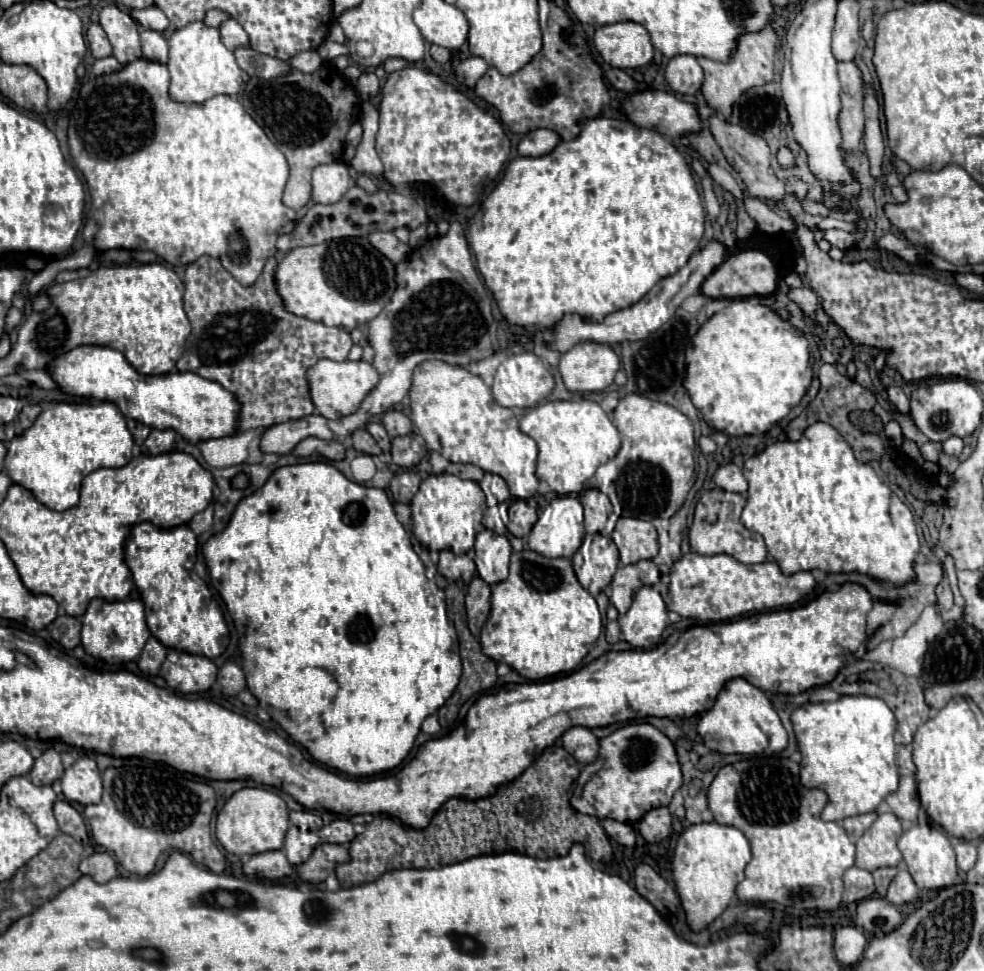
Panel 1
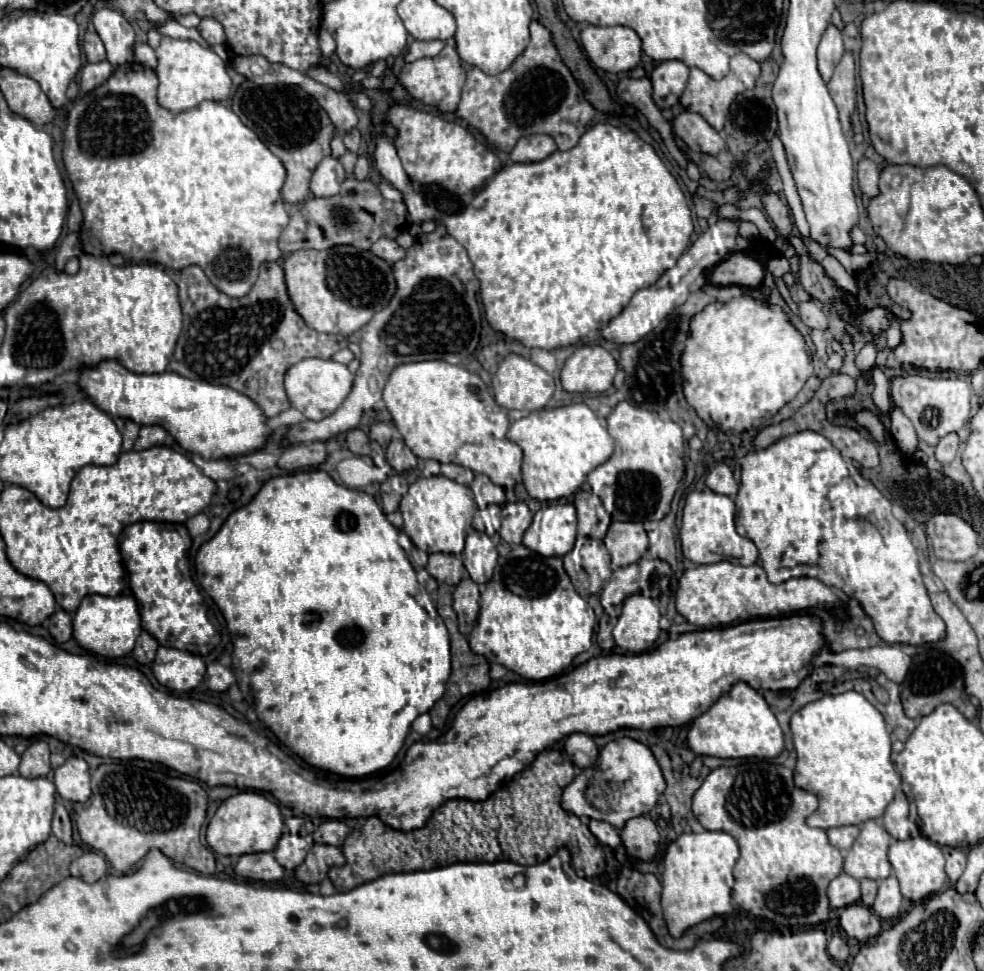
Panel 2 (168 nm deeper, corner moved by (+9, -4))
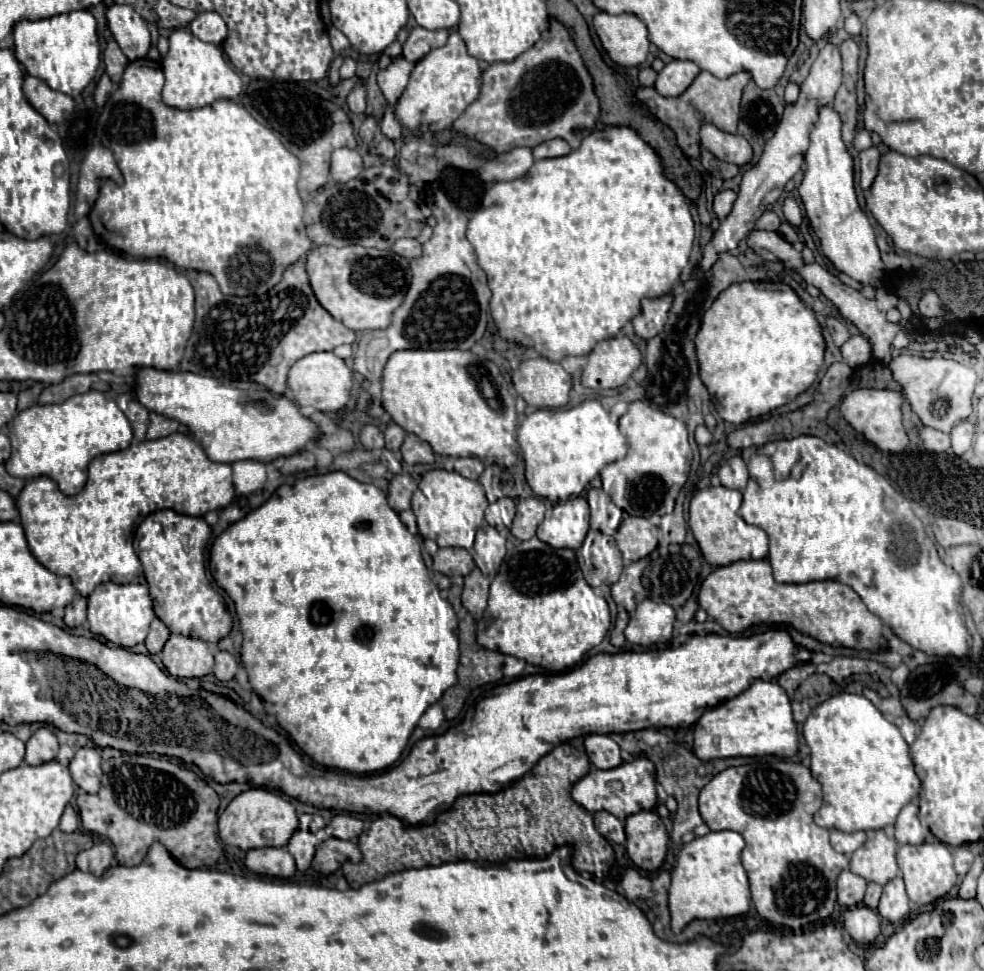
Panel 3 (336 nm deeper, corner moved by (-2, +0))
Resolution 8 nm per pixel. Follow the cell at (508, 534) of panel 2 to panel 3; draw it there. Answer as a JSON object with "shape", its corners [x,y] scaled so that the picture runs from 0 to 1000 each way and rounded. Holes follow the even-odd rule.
{"shape":[[[538,512],[525,516],[525,530],[521,535],[519,541],[519,549],[534,557],[544,553],[544,545],[546,541],[552,537],[554,532],[554,519],[548,512]]]}

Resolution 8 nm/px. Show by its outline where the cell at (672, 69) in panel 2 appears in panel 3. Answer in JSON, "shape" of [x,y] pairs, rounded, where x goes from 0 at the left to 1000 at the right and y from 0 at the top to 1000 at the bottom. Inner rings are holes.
{"shape":[[[682,63],[670,73],[666,92],[674,100],[690,100],[704,85],[710,73],[712,71],[704,63]]]}

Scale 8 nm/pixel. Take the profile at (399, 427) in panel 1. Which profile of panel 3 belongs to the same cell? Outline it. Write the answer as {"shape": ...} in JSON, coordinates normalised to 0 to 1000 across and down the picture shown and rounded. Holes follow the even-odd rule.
{"shape":[[[395,436],[391,442],[391,460],[405,469],[405,460],[408,460],[410,452],[412,452],[412,444],[403,436]]]}

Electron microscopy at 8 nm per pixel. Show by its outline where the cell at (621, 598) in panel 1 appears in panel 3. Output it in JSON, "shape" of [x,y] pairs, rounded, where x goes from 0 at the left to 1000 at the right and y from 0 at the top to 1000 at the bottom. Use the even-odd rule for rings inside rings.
{"shape":[[[688,561],[688,567],[682,567],[678,576],[672,572],[662,572],[655,576],[649,576],[633,586],[631,596],[621,605],[621,613],[627,623],[635,625],[639,633],[645,631],[645,623],[651,617],[664,617],[664,619],[674,619],[682,625],[692,625],[706,609],[710,602],[710,590],[712,590],[712,578],[708,567],[702,561]]]}

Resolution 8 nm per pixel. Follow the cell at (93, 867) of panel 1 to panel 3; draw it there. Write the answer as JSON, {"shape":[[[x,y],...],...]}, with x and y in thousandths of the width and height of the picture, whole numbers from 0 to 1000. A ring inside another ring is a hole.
{"shape":[[[99,868],[99,870],[95,870],[92,874],[88,874],[86,876],[86,881],[88,881],[88,893],[90,893],[90,899],[95,899],[95,901],[99,901],[99,903],[103,903],[111,893],[113,893],[113,889],[115,889],[115,874],[109,870],[109,868]]]}

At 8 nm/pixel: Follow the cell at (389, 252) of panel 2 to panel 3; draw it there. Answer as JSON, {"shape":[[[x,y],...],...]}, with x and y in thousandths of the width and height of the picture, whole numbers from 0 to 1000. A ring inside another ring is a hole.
{"shape":[[[405,246],[405,248],[401,248],[399,258],[412,267],[426,265],[428,263],[428,250],[424,246]]]}

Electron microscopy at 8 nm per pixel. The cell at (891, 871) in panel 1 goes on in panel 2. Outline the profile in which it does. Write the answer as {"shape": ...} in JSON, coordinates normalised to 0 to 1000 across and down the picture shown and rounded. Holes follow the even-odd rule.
{"shape":[[[876,905],[874,911],[876,911],[876,932],[886,934],[886,930],[888,930],[888,926],[890,926],[892,909],[886,907],[886,905]]]}

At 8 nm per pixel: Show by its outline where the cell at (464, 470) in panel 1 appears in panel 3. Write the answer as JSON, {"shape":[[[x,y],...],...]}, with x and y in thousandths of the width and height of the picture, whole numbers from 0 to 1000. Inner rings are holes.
{"shape":[[[473,471],[473,473],[462,473],[462,485],[475,493],[487,493],[487,489],[491,487],[493,479],[483,473],[483,471]]]}

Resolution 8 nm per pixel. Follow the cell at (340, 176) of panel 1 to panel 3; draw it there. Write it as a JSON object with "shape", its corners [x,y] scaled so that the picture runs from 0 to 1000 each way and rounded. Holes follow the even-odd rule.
{"shape":[[[342,153],[336,160],[336,184],[340,188],[349,188],[349,186],[357,186],[361,184],[369,174],[369,164],[363,156],[359,153]]]}

